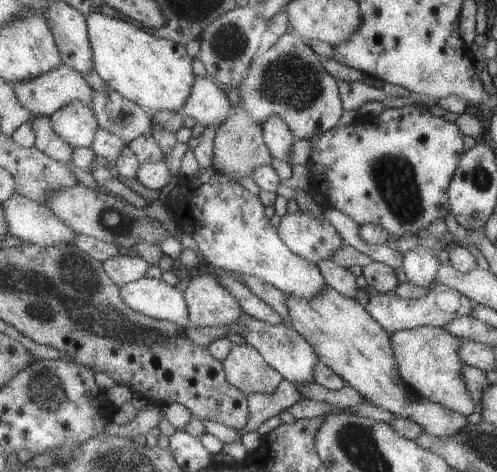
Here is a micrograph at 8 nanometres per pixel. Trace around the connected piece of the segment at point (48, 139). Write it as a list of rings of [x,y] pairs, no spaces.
[[[36,115],[31,120],[31,126],[35,132],[34,146],[41,152],[46,152],[47,156],[58,160],[59,162],[73,163],[73,148],[68,142],[65,142],[53,128],[52,118]]]

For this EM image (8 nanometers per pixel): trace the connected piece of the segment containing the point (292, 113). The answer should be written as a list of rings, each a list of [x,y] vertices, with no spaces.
[[[290,31],[280,36],[276,43],[263,53],[257,54],[253,59],[253,64],[249,68],[249,76],[243,82],[240,93],[243,106],[245,106],[251,118],[255,118],[257,122],[262,124],[270,116],[277,114],[289,124],[289,128],[293,130],[297,139],[309,141],[309,138],[313,138],[313,136],[333,130],[343,116],[344,106],[337,78],[331,76],[331,73],[323,68],[322,56],[317,54],[306,42],[306,39],[295,36]]]

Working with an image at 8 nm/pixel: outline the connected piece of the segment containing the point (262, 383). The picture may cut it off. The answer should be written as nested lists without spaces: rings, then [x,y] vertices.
[[[247,342],[234,345],[231,354],[223,361],[223,366],[226,368],[227,380],[230,380],[231,384],[234,384],[246,395],[255,394],[255,392],[273,394],[284,379],[277,369],[267,364],[263,353]]]

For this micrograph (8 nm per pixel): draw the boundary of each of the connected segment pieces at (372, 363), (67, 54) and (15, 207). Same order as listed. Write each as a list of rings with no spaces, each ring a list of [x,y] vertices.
[[[327,286],[311,300],[287,294],[287,304],[291,308],[291,326],[314,345],[319,360],[346,379],[349,386],[365,396],[365,400],[399,417],[415,420],[427,434],[435,437],[449,438],[468,426],[467,416],[419,396],[403,382],[390,332],[361,302]]]
[[[49,1],[46,19],[58,41],[63,64],[83,75],[95,69],[87,17],[75,6],[63,1]]]
[[[15,193],[3,203],[9,220],[9,234],[24,243],[39,246],[57,246],[76,242],[77,233],[69,224],[63,224],[57,214],[42,202]]]

